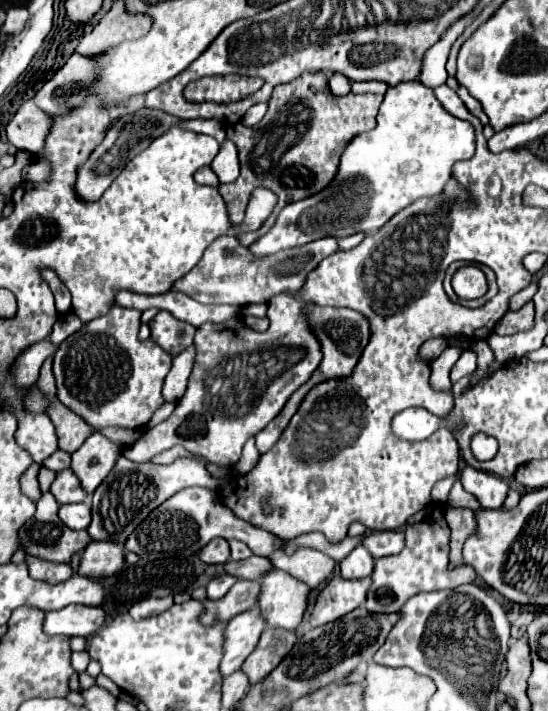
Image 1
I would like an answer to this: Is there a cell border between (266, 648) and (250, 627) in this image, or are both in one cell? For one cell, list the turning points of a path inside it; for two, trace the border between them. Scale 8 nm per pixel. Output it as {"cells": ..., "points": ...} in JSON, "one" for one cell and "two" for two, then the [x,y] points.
{"cells":"two","points":[[241,669],[244,660],[254,651],[266,626]]}

